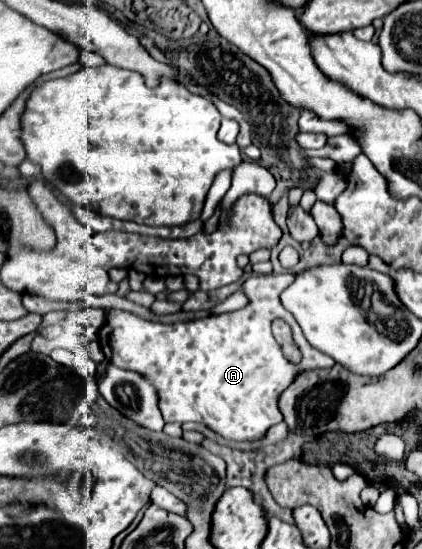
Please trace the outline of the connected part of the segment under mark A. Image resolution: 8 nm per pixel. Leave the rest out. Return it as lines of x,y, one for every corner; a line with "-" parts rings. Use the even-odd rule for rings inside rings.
294,273
281,274
281,276
257,274
249,280
245,280
245,284
241,286
241,290
249,298
245,308
241,308
237,312
227,312
227,314
211,316
211,318
197,318
197,320
189,320
189,322
175,322
175,324
149,322
149,320
139,318
137,314
109,308
109,310
105,310
103,330
99,330
99,346
111,364
115,364
117,368
123,368
123,370
137,372
155,386
157,398
159,398
159,410
163,412
163,418
167,422
179,422
179,424
201,422
207,428
211,428
213,432
217,432
219,436
223,436
225,440
237,440
237,442
263,440
267,436
269,428
283,422
283,416
277,408
277,400
279,400
281,392
285,388
289,388
289,384
293,384
293,380
305,370
335,366
335,362
329,356
317,352
305,340
299,324
291,320
291,314
287,316
285,308
281,308
279,294
294,279
-
273,318
283,318
285,322
291,324
293,338
297,340
297,346
301,348
301,354
303,354
299,364
289,362
283,356
281,346
275,342
275,338
271,334

